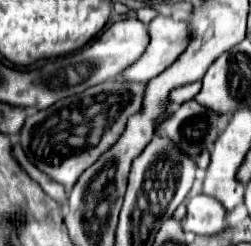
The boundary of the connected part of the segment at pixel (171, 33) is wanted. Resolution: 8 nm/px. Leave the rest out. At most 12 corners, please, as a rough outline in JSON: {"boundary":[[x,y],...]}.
{"boundary":[[156,16],[150,44],[122,82],[146,84],[188,44],[188,24]]}

